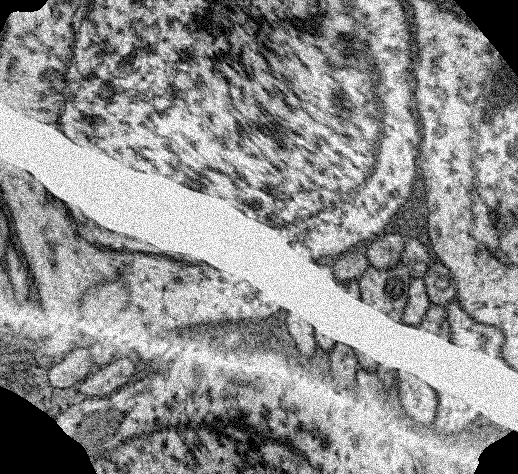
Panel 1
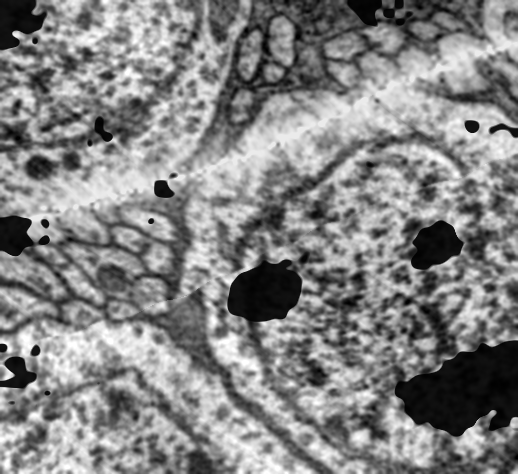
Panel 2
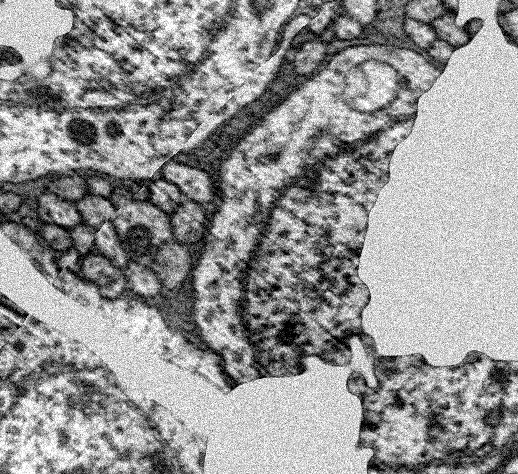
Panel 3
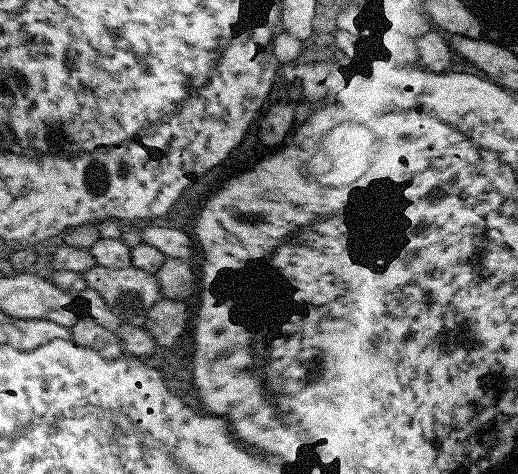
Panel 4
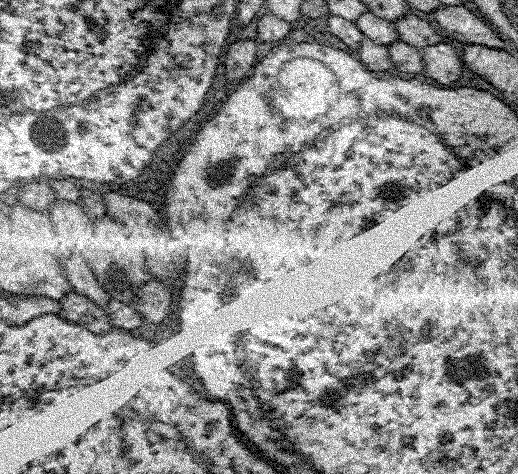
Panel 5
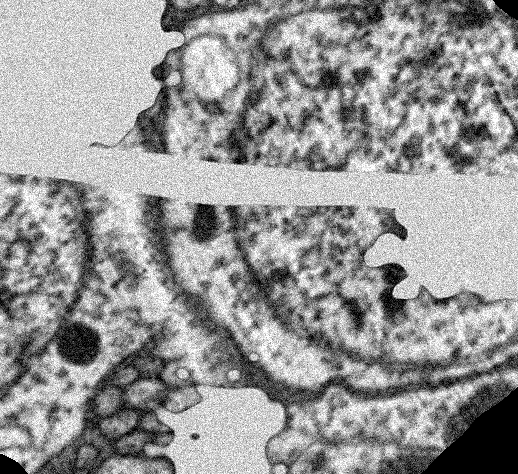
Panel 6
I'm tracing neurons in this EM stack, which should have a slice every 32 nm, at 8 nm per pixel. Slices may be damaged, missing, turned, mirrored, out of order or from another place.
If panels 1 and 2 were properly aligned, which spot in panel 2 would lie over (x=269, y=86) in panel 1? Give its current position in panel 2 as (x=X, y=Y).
(x=360, y=338)

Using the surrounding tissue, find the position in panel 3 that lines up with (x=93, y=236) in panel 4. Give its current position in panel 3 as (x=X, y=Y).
(x=77, y=187)

